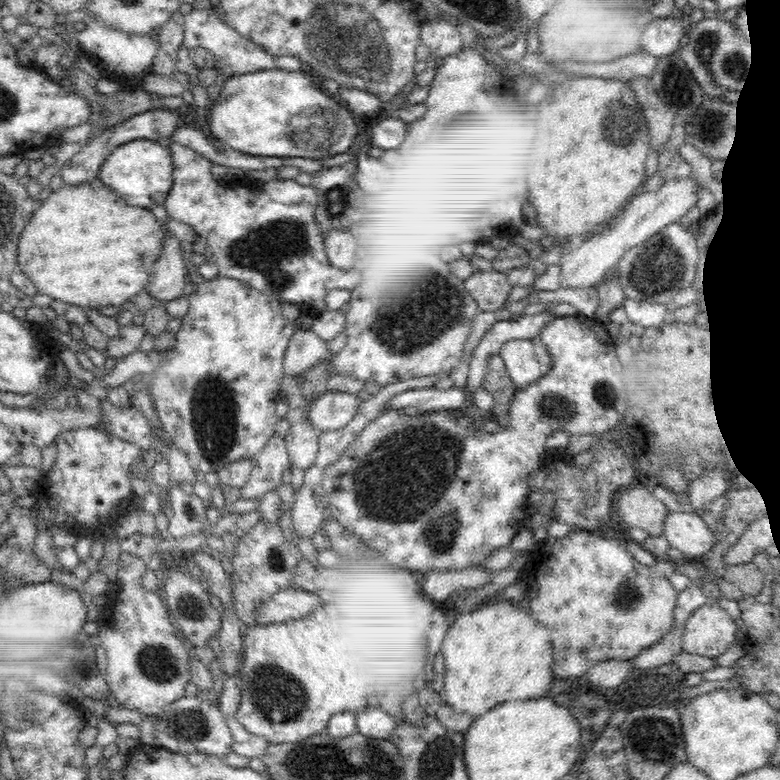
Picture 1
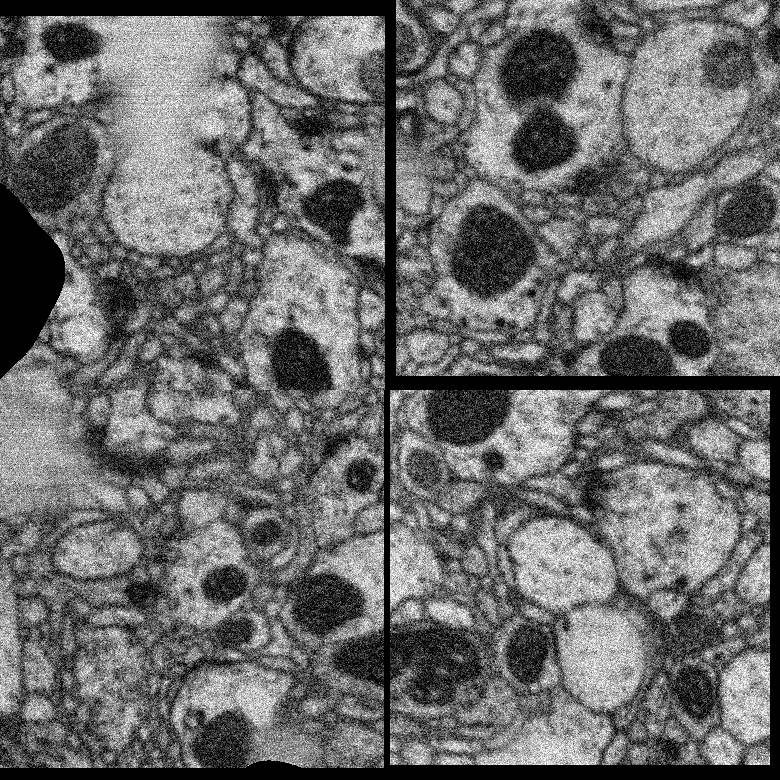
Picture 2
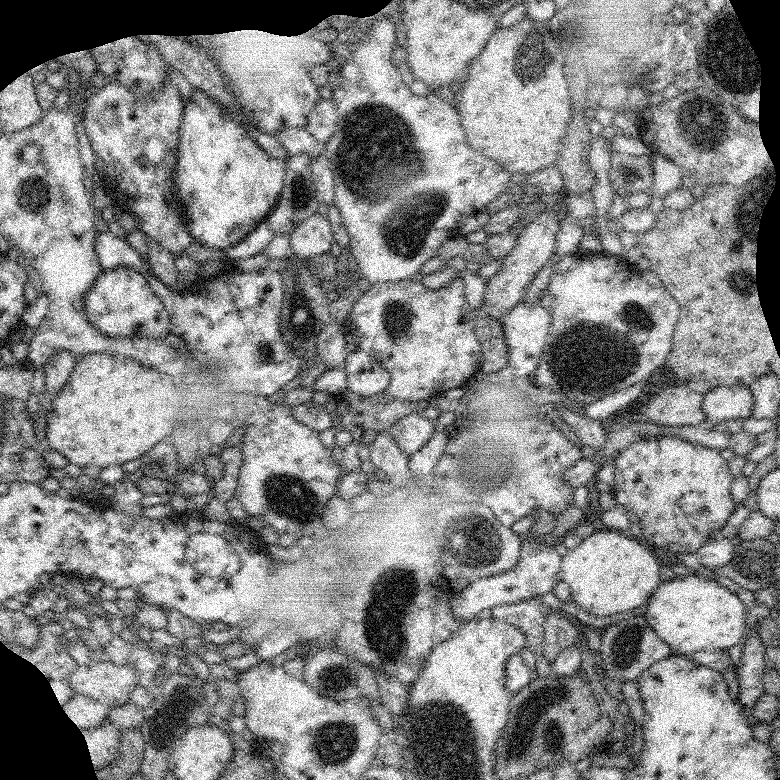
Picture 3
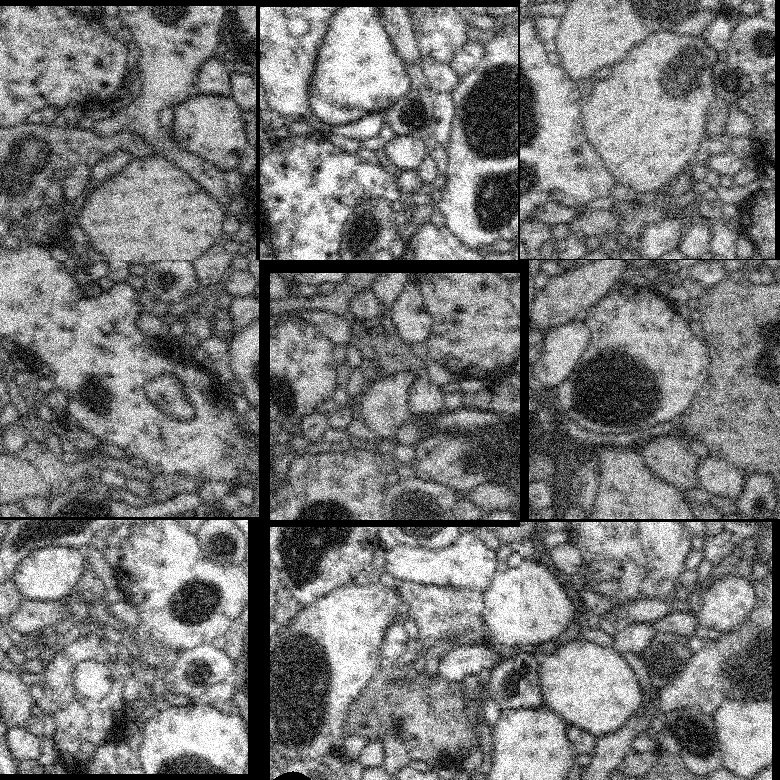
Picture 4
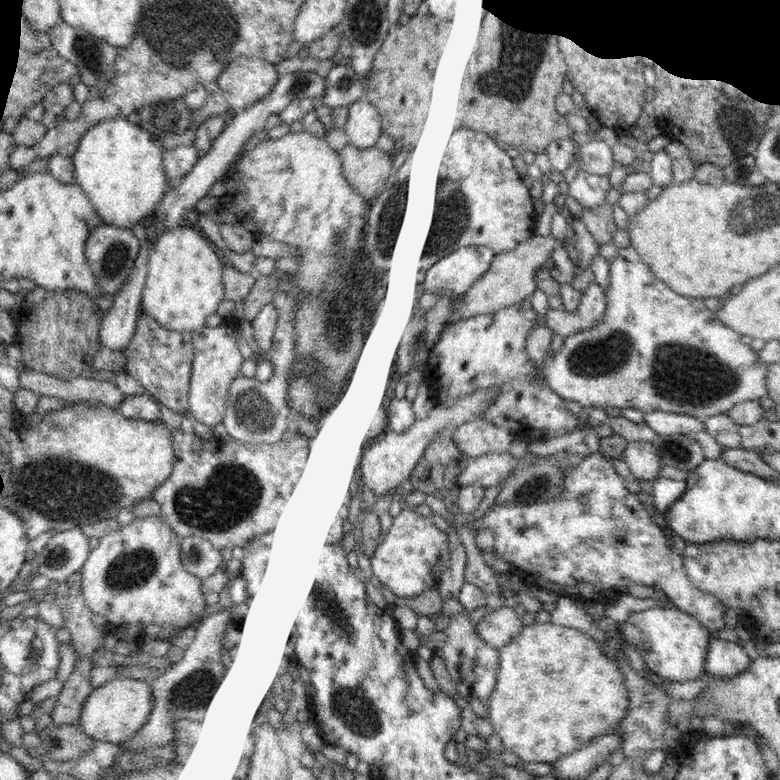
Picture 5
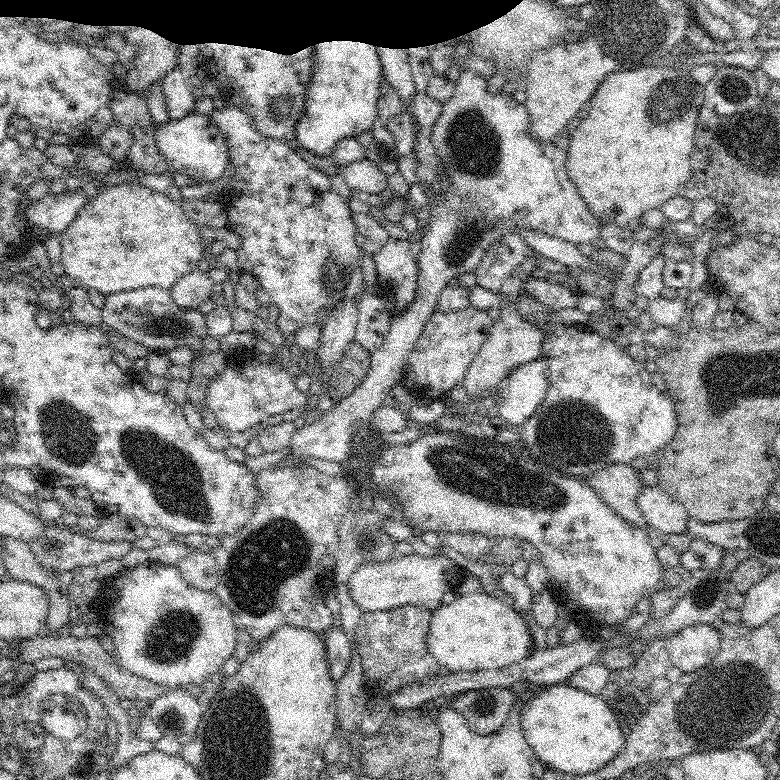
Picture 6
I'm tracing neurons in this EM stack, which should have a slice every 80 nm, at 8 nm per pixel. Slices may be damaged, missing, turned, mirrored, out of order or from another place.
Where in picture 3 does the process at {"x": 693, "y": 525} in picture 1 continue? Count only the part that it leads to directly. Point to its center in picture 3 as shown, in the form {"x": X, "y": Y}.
{"x": 723, "y": 403}

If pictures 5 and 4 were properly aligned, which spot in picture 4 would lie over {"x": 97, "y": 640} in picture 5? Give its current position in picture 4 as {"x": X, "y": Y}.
{"x": 116, "y": 609}

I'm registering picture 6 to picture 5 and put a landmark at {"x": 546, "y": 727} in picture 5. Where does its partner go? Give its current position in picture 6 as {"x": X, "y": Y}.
{"x": 93, "y": 242}

